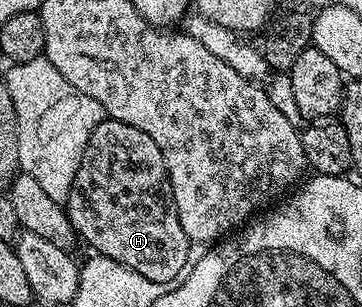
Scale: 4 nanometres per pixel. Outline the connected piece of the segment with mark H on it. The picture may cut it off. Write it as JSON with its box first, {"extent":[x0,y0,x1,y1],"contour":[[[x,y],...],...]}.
{"extent":[64,120,192,285],"contour":[[[102,120],[100,126],[92,130],[92,138],[88,138],[80,170],[76,170],[64,207],[75,232],[94,247],[97,255],[112,258],[120,262],[120,266],[128,266],[128,270],[136,270],[136,274],[144,274],[144,278],[165,285],[177,281],[187,271],[192,242],[188,234],[184,234],[184,226],[180,226],[176,214],[164,154],[160,154],[160,146],[156,146],[144,130],[136,130],[136,126],[128,126],[128,122]]]}

